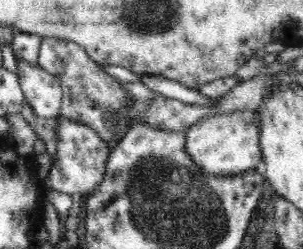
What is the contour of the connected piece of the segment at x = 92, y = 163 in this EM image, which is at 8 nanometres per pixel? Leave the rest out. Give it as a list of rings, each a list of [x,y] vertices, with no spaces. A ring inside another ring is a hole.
[[[61,117],[57,120],[57,153],[50,173],[41,181],[42,186],[67,195],[92,193],[101,185],[112,145],[105,143],[87,124]]]

